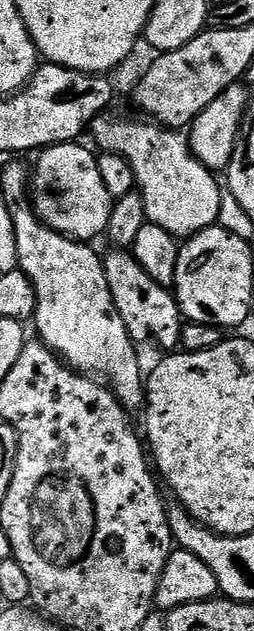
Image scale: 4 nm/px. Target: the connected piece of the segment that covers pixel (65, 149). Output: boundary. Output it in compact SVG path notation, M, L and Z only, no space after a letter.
M80 142L51 144L35 157L36 168L34 164L30 172L30 199L37 218L50 230L71 240L92 242L95 236L107 233L114 198L106 190L102 174L98 174L97 153L82 145Z

